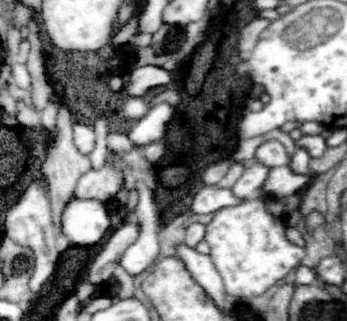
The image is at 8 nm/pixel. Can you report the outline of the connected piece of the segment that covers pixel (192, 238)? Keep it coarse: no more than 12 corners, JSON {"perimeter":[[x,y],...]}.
{"perimeter":[[203,223],[187,227],[187,245],[197,245],[205,235]]}

